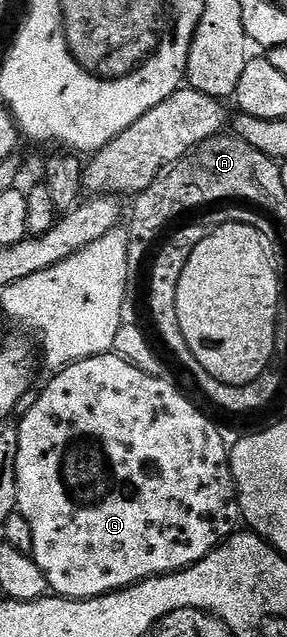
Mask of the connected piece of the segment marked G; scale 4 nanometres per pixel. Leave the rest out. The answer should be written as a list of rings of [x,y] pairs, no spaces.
[[[114,351],[73,362],[58,370],[52,377],[55,378],[41,389],[37,403],[33,403],[33,411],[22,414],[20,421],[23,422],[18,422],[17,425],[17,511],[33,531],[31,556],[37,567],[41,567],[52,594],[85,601],[89,597],[103,597],[107,593],[127,589],[141,581],[148,581],[151,577],[179,573],[205,559],[205,555],[209,555],[220,543],[236,533],[241,525],[241,514],[239,494],[235,491],[231,470],[229,441],[223,438],[222,431],[170,379],[146,374]]]

